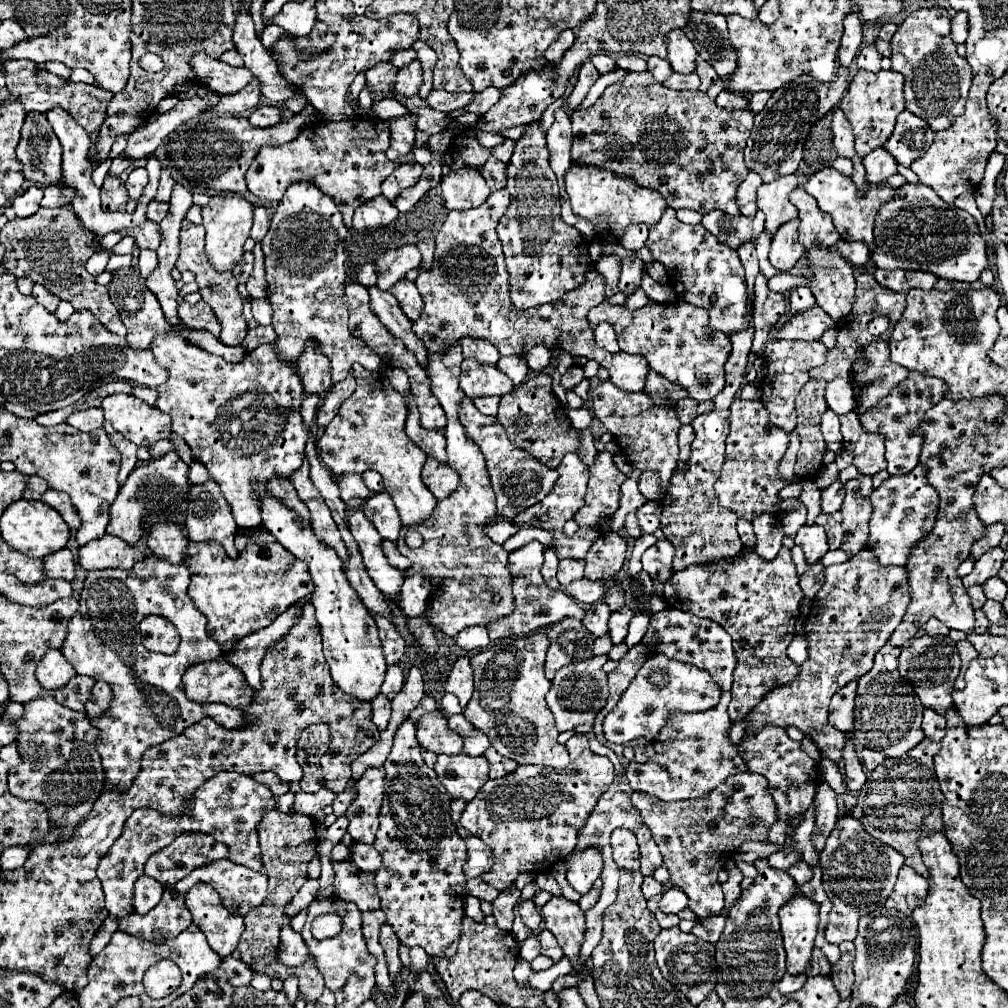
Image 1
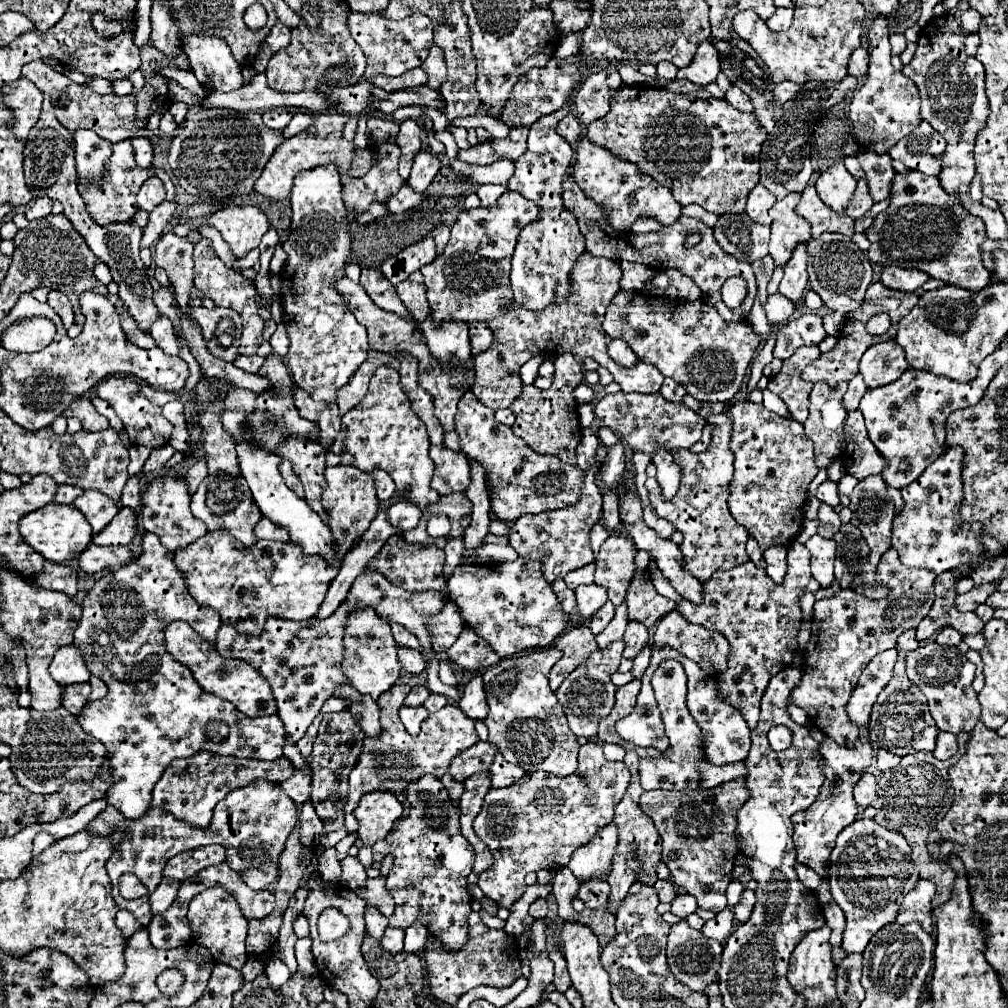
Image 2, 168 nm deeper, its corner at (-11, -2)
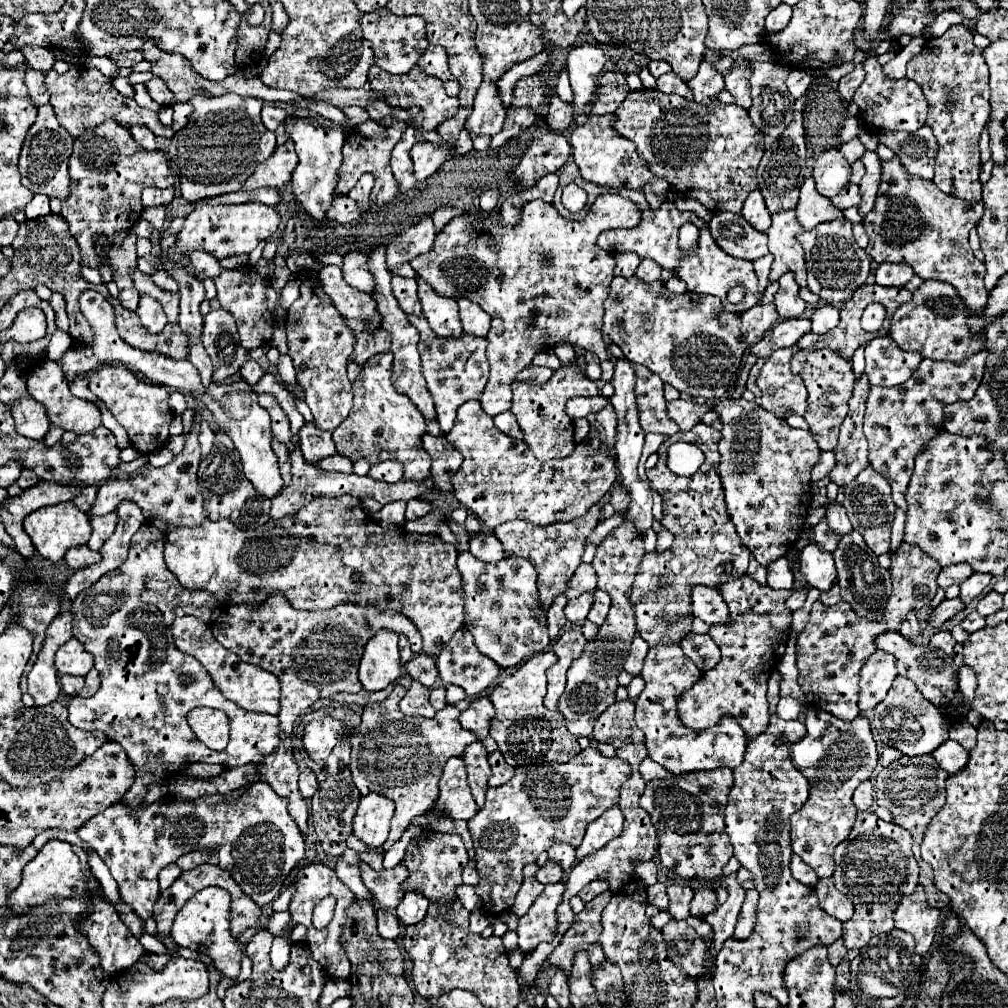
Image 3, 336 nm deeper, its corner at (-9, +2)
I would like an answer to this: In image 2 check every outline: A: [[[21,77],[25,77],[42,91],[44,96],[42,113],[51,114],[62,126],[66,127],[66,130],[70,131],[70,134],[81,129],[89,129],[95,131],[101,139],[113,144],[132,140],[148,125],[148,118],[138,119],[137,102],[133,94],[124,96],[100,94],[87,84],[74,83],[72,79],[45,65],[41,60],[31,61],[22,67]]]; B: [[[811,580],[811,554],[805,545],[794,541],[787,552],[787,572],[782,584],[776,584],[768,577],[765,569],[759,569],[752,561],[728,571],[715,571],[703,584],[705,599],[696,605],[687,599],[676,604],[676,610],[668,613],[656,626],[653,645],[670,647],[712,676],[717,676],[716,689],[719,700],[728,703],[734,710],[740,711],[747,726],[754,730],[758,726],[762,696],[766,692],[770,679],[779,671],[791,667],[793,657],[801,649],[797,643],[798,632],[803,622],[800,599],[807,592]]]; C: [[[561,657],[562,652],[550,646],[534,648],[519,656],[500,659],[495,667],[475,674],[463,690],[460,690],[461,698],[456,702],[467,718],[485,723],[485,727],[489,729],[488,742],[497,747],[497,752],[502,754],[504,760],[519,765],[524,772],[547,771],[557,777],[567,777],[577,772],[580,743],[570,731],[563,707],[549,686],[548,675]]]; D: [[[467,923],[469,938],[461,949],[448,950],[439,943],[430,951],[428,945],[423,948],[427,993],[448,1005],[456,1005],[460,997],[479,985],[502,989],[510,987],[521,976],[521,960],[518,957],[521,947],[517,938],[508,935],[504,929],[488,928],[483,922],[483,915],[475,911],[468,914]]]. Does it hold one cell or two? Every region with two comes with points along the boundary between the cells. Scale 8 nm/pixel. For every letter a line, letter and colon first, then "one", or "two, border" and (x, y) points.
A: one
B: two, border (676, 610), (690, 622), (717, 631), (726, 640), (729, 649), (726, 667), (716, 675)
C: two, border (480, 673), (482, 688), (488, 705), (488, 713), (483, 721)
D: one

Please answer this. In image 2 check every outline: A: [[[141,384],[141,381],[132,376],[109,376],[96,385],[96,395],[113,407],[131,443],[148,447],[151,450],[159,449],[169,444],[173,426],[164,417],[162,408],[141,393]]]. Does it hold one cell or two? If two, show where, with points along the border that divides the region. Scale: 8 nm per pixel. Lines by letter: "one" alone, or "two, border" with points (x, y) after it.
A: one

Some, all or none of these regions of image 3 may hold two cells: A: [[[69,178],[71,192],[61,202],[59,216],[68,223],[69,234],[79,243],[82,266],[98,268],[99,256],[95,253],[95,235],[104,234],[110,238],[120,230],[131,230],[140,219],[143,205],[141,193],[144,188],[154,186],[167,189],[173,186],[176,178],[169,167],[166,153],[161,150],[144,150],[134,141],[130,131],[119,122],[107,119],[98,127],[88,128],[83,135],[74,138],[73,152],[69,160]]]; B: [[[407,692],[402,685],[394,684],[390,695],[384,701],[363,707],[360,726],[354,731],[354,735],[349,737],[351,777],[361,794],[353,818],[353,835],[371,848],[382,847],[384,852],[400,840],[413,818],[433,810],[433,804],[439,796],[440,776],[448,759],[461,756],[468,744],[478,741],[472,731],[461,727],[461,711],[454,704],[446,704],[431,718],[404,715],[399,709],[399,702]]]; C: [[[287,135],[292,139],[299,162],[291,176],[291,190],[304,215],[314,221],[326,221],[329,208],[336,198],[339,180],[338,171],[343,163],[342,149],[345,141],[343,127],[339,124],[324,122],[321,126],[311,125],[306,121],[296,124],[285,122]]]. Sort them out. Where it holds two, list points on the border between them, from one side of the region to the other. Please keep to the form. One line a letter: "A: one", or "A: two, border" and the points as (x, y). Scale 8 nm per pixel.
A: one
B: two, border (361, 796), (376, 792), (384, 794), (395, 804), (388, 836), (382, 846)
C: one

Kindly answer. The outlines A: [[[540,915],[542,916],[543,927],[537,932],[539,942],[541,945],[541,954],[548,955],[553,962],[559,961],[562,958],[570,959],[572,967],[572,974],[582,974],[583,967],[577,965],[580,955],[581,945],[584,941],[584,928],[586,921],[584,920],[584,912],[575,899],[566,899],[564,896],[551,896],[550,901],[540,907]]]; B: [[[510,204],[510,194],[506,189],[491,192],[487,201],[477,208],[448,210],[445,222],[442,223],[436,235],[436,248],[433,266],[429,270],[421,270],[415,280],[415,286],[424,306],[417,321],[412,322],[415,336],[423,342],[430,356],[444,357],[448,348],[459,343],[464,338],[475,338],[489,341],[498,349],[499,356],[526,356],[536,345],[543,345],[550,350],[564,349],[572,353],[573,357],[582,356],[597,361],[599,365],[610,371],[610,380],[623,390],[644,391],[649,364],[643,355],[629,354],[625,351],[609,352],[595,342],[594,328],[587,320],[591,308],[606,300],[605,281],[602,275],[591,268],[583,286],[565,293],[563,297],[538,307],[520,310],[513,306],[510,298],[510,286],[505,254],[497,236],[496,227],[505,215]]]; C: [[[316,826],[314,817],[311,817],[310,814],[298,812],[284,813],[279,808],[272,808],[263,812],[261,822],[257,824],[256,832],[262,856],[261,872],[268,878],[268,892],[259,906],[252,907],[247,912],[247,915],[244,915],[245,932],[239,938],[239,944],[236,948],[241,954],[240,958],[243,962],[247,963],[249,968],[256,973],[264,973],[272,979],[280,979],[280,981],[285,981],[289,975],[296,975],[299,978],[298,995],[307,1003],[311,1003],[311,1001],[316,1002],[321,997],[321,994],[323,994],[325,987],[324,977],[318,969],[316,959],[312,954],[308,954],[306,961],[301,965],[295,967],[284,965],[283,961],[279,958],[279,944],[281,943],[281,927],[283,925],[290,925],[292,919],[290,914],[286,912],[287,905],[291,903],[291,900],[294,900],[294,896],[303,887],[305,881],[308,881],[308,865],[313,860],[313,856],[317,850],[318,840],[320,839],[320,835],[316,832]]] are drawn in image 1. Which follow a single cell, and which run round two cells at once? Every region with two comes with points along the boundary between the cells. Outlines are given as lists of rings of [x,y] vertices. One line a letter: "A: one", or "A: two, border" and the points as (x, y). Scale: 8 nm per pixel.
A: two, border (543, 927), (554, 936), (562, 949), (564, 957)
B: one
C: one

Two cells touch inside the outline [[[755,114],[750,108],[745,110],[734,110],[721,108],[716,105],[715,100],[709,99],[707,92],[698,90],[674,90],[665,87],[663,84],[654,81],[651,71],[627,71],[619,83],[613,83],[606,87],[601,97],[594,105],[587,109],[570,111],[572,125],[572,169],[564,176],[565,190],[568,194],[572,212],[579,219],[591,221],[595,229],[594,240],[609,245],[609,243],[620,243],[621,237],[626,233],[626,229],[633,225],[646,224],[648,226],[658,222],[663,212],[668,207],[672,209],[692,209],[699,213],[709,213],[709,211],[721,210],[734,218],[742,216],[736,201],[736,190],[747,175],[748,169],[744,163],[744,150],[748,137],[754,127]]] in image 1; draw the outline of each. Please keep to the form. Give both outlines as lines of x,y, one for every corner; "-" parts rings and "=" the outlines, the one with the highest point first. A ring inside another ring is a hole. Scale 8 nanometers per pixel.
627,71
623,79
619,83
613,83
606,87
601,97
597,99
594,105
587,109
579,109
570,111
570,120
572,125
572,164
582,166
584,168
606,169
615,173
616,176
623,178
631,178
636,185
654,189
655,192
661,194
667,202
667,206
672,209
692,209
699,213
709,213
709,211
721,210
734,218
742,216
736,201
736,190
747,175
748,169
744,163
744,150
748,137
754,127
755,114
750,108
745,110
734,110
721,108
716,105
715,100
709,99
707,92
698,90
674,90
665,87
663,84
654,81
651,71
=
572,164
572,169
564,176
564,184
572,212
578,219
591,221
597,234
594,240
603,245
620,243
626,229
633,225
655,224
668,208
665,199
654,189
636,185
631,178
616,176
606,169
584,168

